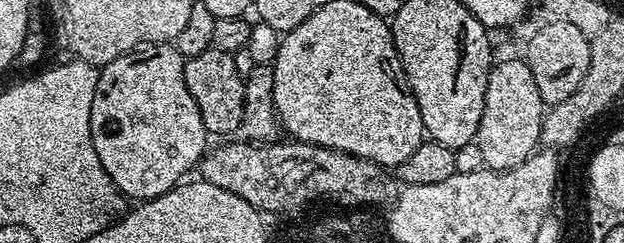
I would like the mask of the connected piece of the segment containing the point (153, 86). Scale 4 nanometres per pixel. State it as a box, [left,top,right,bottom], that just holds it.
[89,44,209,200]

